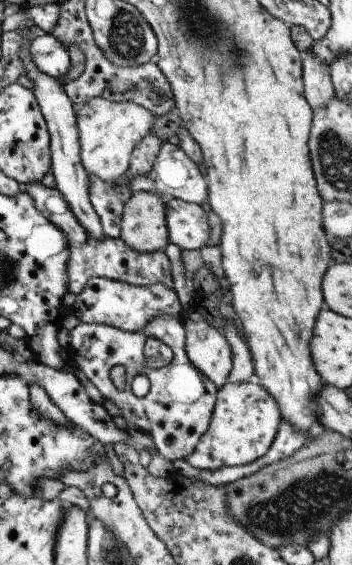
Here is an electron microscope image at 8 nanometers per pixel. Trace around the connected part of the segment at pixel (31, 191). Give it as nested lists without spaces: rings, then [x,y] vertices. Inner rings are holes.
[[[32,182],[22,186],[32,198],[35,208],[48,220],[51,221],[65,235],[69,249],[67,261],[67,291],[77,294],[82,291],[84,284],[93,278],[108,278],[117,282],[124,282],[133,286],[149,286],[162,284],[168,289],[173,289],[173,279],[169,261],[163,250],[155,252],[139,252],[130,249],[120,238],[93,238],[89,236],[84,228],[77,222],[76,216],[64,201],[60,192],[45,188],[40,182]]]

